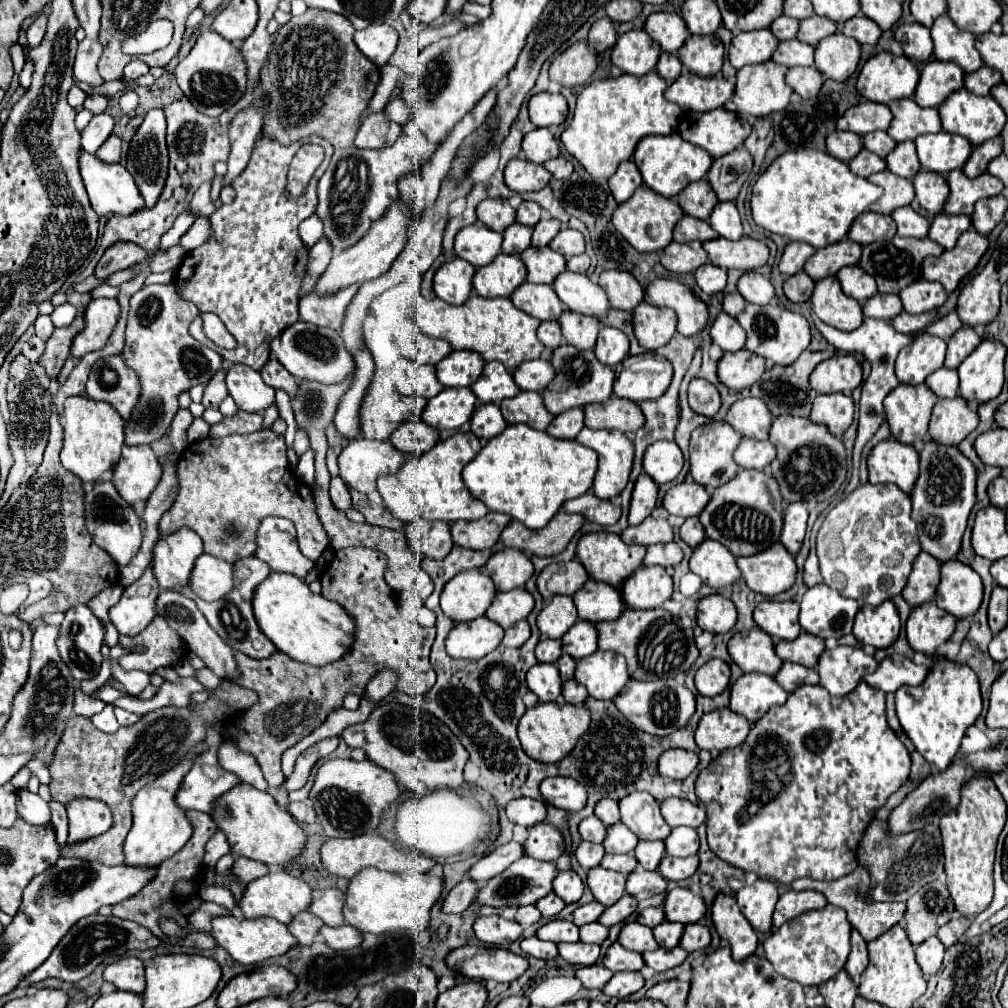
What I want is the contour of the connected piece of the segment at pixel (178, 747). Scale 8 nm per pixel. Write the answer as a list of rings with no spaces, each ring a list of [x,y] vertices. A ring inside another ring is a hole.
[[[223,679],[213,695],[197,705],[201,707],[201,715],[191,713],[187,707],[163,707],[151,713],[145,713],[137,723],[129,727],[119,727],[115,733],[103,733],[93,727],[87,717],[73,715],[67,719],[57,749],[53,753],[53,761],[49,763],[51,773],[51,797],[59,803],[67,803],[75,797],[93,797],[105,801],[113,811],[113,827],[99,837],[89,841],[81,841],[77,845],[65,843],[61,847],[65,857],[79,857],[83,861],[103,863],[103,865],[121,865],[123,863],[123,841],[131,829],[131,799],[135,793],[157,779],[157,775],[179,765],[197,743],[205,737],[205,725],[215,725],[221,715],[229,715],[235,711],[249,709],[259,697],[251,689],[245,689],[229,679]],[[219,707],[219,717],[217,717]]]

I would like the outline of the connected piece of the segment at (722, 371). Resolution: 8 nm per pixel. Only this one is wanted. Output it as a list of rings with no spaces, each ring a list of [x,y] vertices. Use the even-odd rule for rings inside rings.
[[[747,349],[725,353],[717,363],[717,377],[731,391],[753,385],[765,371],[765,359]]]

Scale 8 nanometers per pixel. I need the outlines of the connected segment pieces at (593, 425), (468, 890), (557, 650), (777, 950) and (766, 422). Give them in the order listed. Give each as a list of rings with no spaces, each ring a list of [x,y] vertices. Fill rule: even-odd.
[[[611,395],[605,403],[593,403],[585,409],[585,425],[589,429],[617,429],[623,433],[637,431],[645,417],[637,403]]]
[[[465,877],[459,885],[455,885],[449,891],[449,895],[443,901],[441,911],[443,913],[461,913],[461,911],[465,911],[473,903],[479,887],[481,887],[479,883],[475,883],[475,881],[471,881],[471,879]]]
[[[541,639],[535,647],[535,655],[541,663],[555,663],[561,657],[561,641]]]
[[[825,905],[823,909],[805,911],[797,919],[773,929],[763,941],[763,949],[779,975],[801,985],[819,985],[843,969],[849,955],[849,933],[851,925],[845,911],[837,905]]]
[[[739,399],[735,401],[729,411],[725,421],[743,437],[751,439],[767,439],[769,437],[769,427],[771,427],[771,415],[767,405],[761,399]]]

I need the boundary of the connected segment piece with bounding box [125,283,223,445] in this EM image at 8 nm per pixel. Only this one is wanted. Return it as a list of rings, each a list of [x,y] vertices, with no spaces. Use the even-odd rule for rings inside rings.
[[[175,283],[149,285],[131,297],[131,309],[127,317],[127,345],[125,359],[141,377],[141,401],[137,403],[133,417],[127,421],[125,443],[141,445],[151,443],[167,435],[173,415],[179,409],[177,397],[181,391],[191,389],[197,383],[207,383],[223,365],[223,357],[203,347],[189,333],[191,321],[201,313],[197,305],[181,299],[175,293]]]

